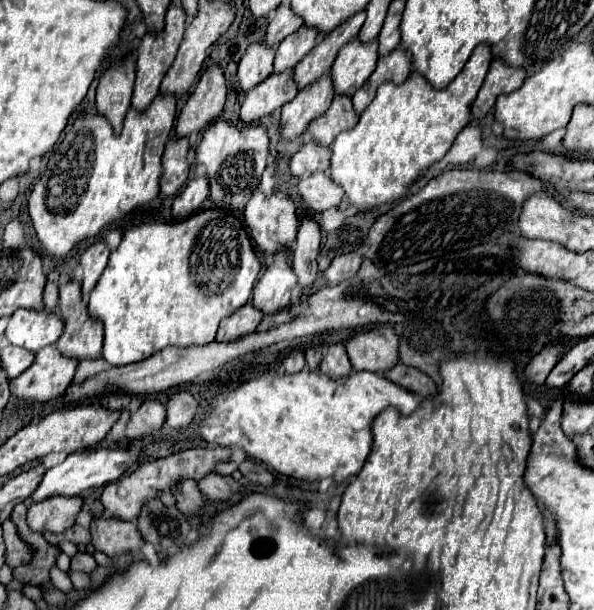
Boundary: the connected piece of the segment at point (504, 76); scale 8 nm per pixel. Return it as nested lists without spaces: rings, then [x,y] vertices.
[[[494,60],[490,64],[490,70],[486,74],[486,80],[472,104],[472,118],[482,120],[494,106],[494,100],[500,94],[510,94],[522,86],[526,78],[526,70],[516,70],[510,66],[504,66],[500,60]]]

